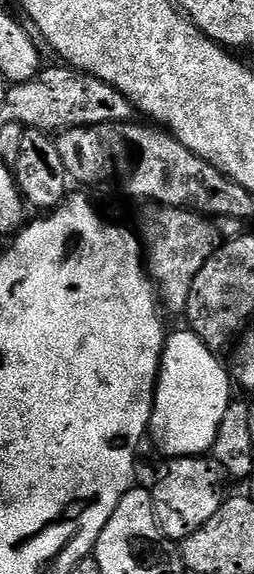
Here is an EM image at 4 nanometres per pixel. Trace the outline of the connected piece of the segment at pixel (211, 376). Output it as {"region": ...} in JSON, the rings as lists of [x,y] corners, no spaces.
{"region":[[[182,328],[176,334],[168,333],[163,344],[163,360],[159,364],[159,381],[155,384],[155,407],[151,410],[151,424],[149,427],[150,441],[155,441],[155,446],[161,453],[167,454],[168,459],[172,458],[193,458],[203,456],[214,447],[217,440],[217,428],[221,428],[221,420],[225,420],[225,412],[230,408],[233,395],[231,395],[231,386],[233,387],[233,378],[225,367],[219,363],[220,355],[214,350],[210,350],[190,328]]]}

